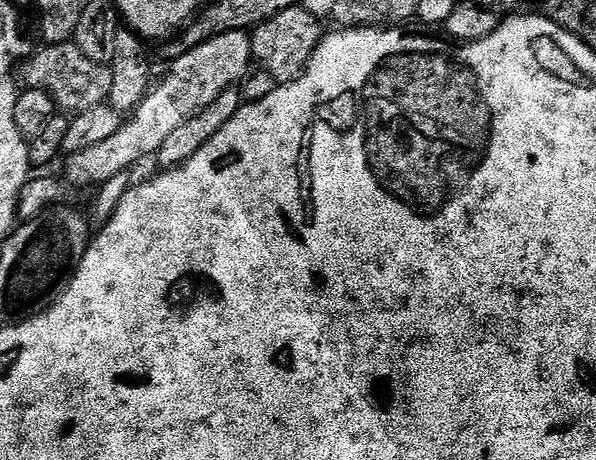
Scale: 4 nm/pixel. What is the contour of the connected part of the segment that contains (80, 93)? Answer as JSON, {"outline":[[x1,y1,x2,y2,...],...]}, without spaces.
{"outline":[[75,43,45,44,43,48,36,54,33,52,23,62,23,65,25,64,23,84,27,88,45,89,56,100,57,106,68,115,77,115,90,108,98,107,111,98,112,70,109,66,94,63,94,59,82,55,82,51,78,51]]}

